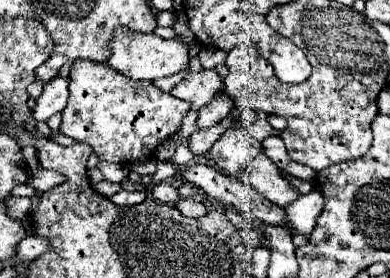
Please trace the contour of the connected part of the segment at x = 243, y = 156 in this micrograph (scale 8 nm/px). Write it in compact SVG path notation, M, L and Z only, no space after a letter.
M236 119L232 131L226 131L218 143L210 149L210 155L214 163L232 179L240 179L240 171L252 163L256 155L262 153L260 141L256 141L252 135L246 135L248 131L242 127L240 119Z

